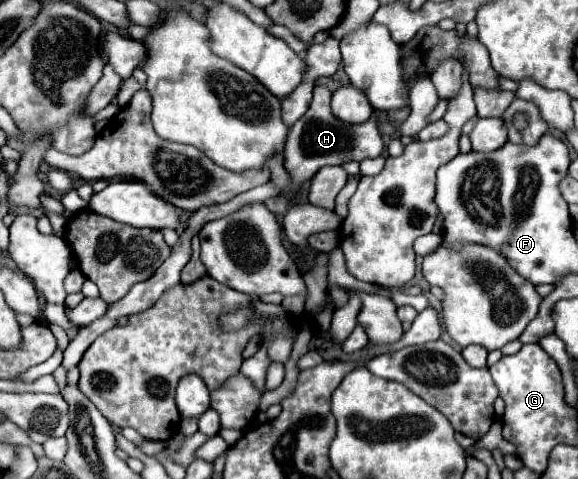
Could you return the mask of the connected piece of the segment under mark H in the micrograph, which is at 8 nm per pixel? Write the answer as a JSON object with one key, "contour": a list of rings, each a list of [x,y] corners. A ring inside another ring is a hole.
{"contour":[[[314,86],[314,98],[310,108],[306,110],[306,114],[290,128],[288,134],[288,142],[286,142],[286,170],[292,176],[294,184],[302,184],[306,180],[310,180],[322,166],[328,164],[344,164],[350,160],[366,160],[366,158],[376,158],[384,152],[384,142],[378,130],[378,122],[380,118],[386,114],[386,118],[394,124],[402,124],[408,116],[408,106],[406,108],[398,108],[396,112],[376,112],[370,120],[366,120],[366,124],[342,124],[342,120],[338,120],[332,110],[330,110],[330,90],[322,88],[322,86]]]}

